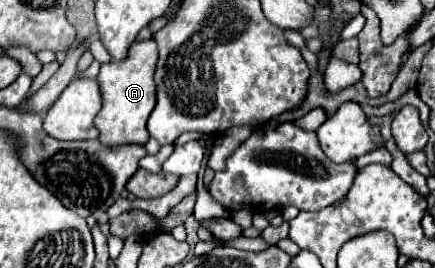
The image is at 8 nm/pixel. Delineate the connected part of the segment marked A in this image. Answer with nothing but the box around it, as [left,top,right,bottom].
[95,39,157,145]

